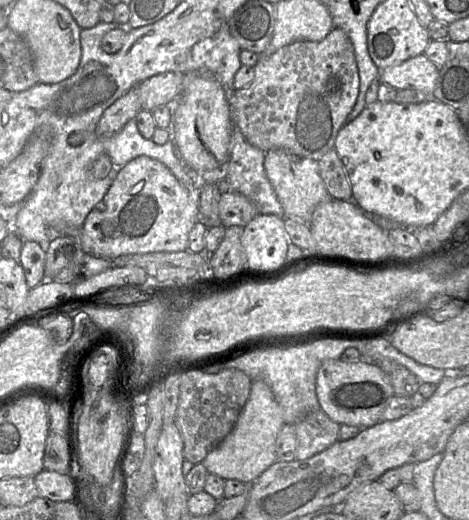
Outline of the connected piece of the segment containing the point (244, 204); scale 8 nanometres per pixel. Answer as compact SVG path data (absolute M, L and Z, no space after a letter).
M223 192L219 200L219 217L222 226L245 227L258 215L256 206L237 192Z

